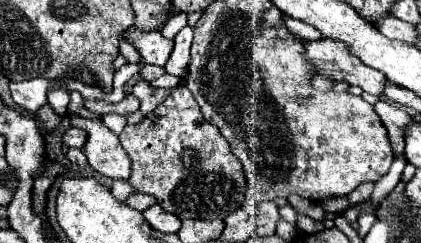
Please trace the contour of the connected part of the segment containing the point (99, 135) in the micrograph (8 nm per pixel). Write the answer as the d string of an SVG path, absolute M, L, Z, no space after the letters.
M70 114L70 124L86 130L88 140L84 144L84 154L88 156L88 164L98 174L110 178L130 176L130 158L120 146L120 138L106 128L102 120L88 120L78 114Z

